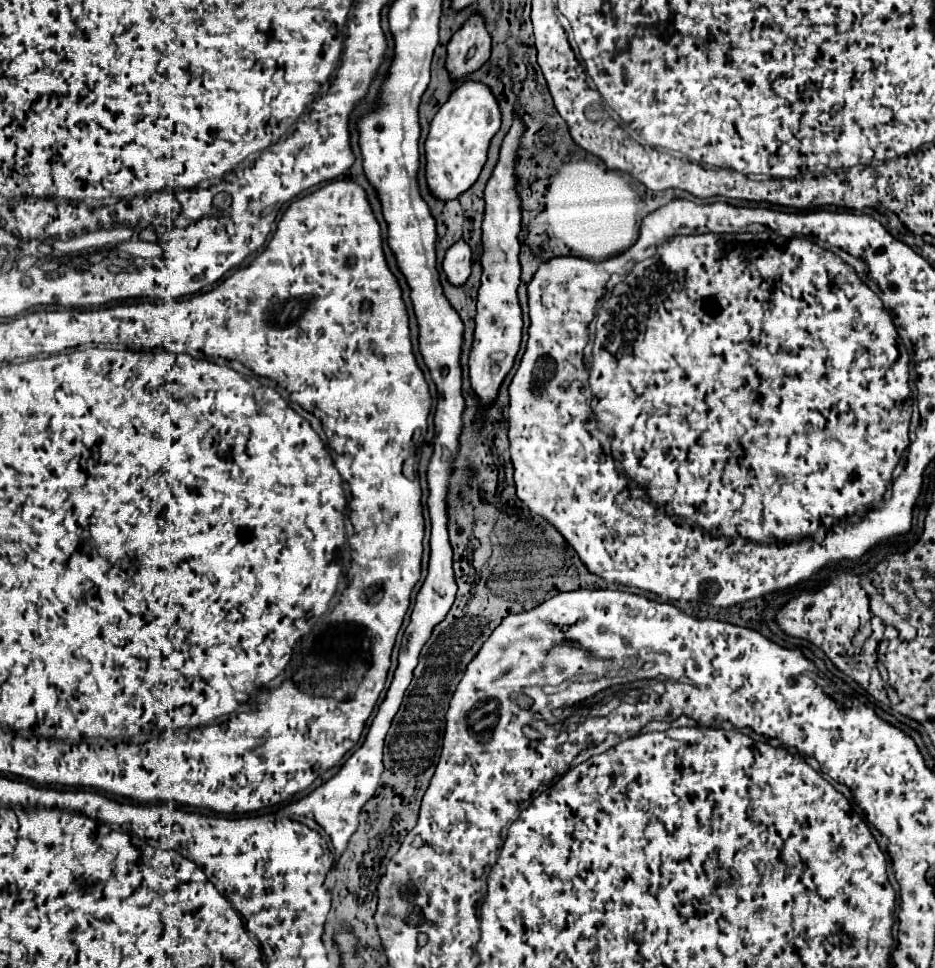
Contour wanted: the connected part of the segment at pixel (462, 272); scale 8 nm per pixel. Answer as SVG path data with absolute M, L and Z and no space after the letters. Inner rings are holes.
M464 241L454 243L442 263L442 269L446 273L446 279L450 285L464 285L466 279L470 277L470 263L472 263L472 251Z

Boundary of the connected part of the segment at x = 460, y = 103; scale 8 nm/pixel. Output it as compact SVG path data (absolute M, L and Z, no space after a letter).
M466 81L450 93L450 99L432 119L430 133L424 145L426 183L436 199L440 201L458 199L464 191L468 191L476 183L486 163L488 143L498 129L500 129L500 109L492 91L486 85L478 81Z

